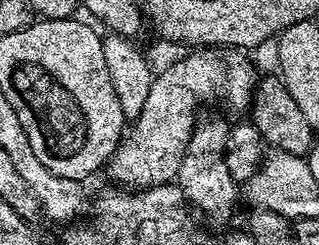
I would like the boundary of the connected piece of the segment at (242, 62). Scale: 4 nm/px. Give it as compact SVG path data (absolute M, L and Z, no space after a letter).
M196 48L185 58L177 60L173 66L168 66L164 71L159 71L158 76L153 77L150 96L146 96L146 104L142 104L142 112L127 127L126 133L120 140L120 146L106 163L108 178L120 188L142 190L146 186L162 186L169 181L168 174L175 175L182 164L182 156L186 156L186 148L190 144L194 117L192 109L196 102L203 98L213 98L232 110L247 111L252 105L253 94L256 91L258 73L252 67L252 62L247 58L247 53L236 48Z

